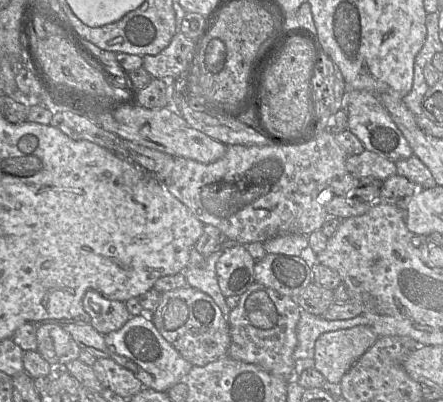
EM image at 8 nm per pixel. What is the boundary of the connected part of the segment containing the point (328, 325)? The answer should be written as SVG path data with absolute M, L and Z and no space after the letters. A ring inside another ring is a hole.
M300 308L294 360L314 358L315 342L321 334L356 326L369 326L369 319L364 315L359 315L347 320L326 320Z

